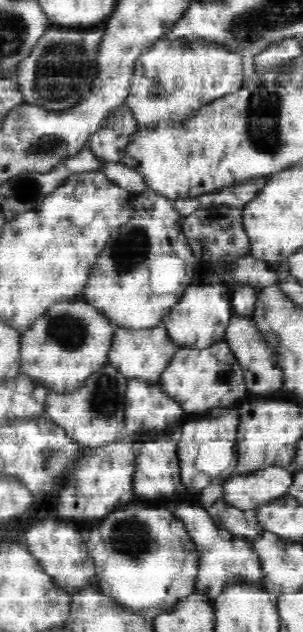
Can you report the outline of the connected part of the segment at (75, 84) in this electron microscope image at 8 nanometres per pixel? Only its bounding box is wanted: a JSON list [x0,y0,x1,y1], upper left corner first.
[18,29,103,112]

